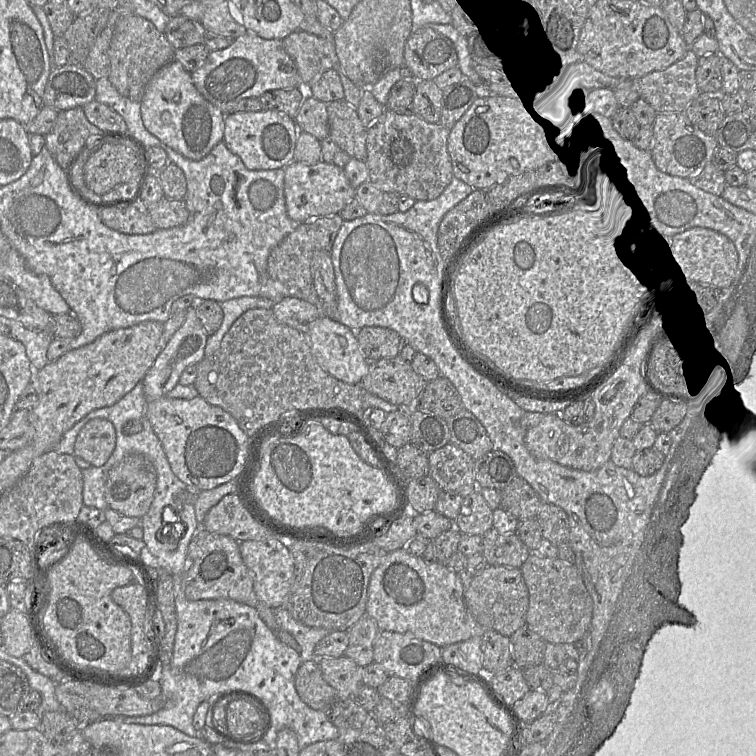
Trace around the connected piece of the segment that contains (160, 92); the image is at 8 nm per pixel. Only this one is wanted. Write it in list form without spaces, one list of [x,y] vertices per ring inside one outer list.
[[[175,59],[149,80],[140,100],[140,112],[151,135],[190,160],[203,159],[223,141],[225,114],[198,92],[191,73]]]

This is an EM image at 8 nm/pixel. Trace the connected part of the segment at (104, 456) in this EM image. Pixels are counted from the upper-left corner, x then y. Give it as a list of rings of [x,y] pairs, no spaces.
[[[106,419],[89,420],[79,431],[74,443],[74,456],[93,466],[104,465],[116,443],[114,425]]]

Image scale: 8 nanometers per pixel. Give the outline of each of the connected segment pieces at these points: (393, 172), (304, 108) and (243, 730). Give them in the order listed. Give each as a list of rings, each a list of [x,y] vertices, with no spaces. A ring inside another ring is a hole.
[[[386,108],[381,116],[367,127],[365,162],[369,170],[369,182],[383,193],[409,196],[416,201],[436,199],[454,176],[447,149],[449,131],[450,129],[440,123],[427,122],[411,110],[393,111]]]
[[[306,96],[294,121],[299,131],[306,132],[319,141],[329,136],[327,104],[313,96]]]
[[[223,695],[212,701],[213,725],[222,735],[233,738],[251,738],[268,731],[268,723],[256,707],[237,695]]]

